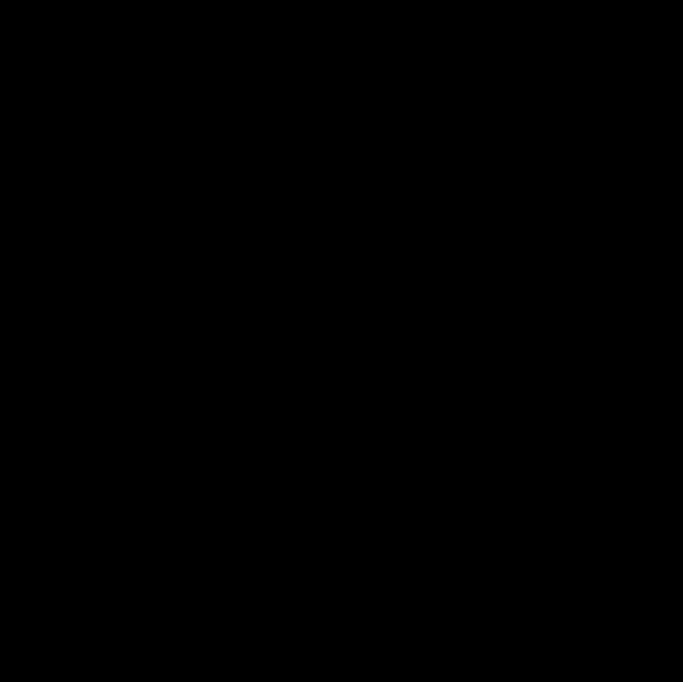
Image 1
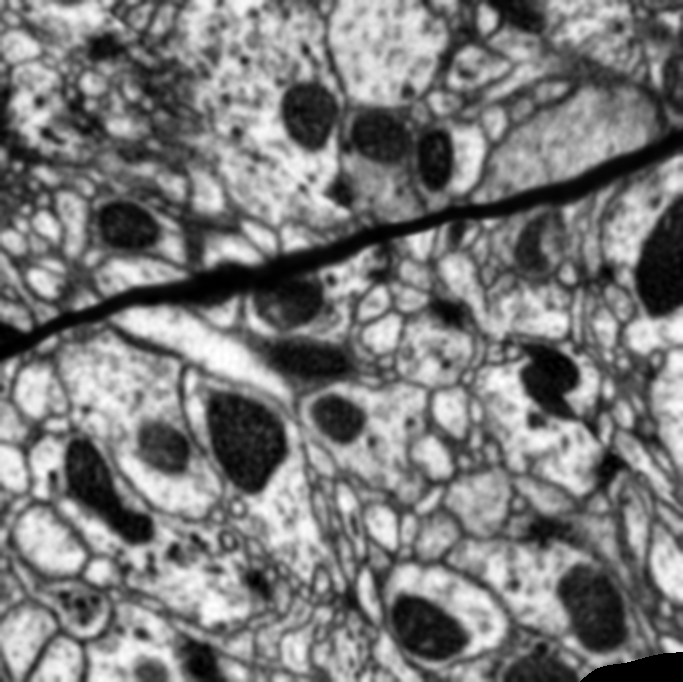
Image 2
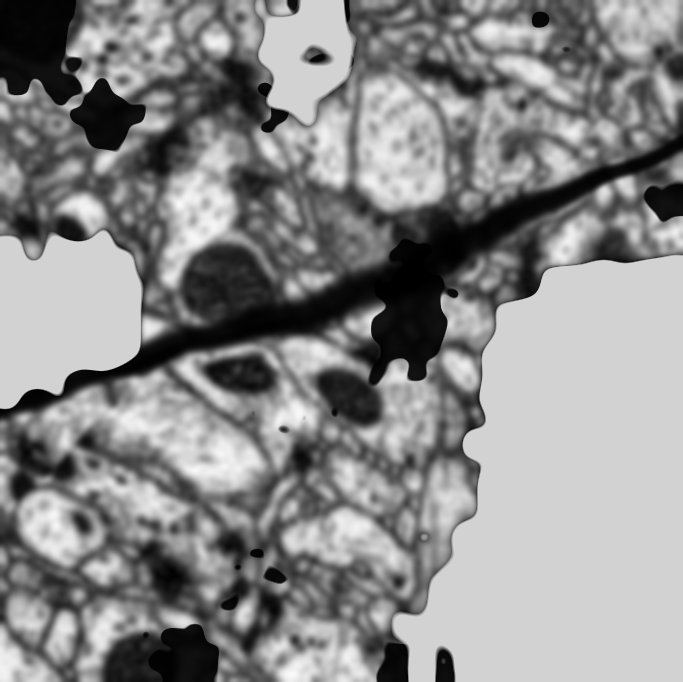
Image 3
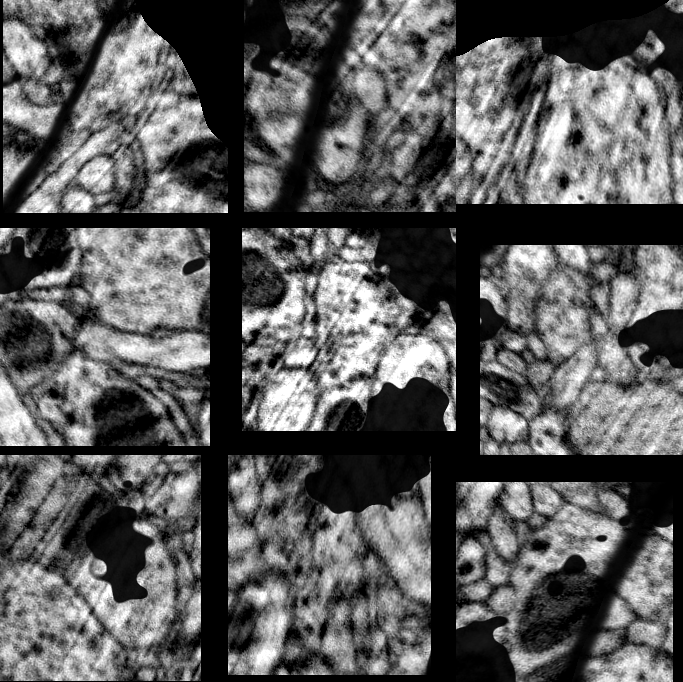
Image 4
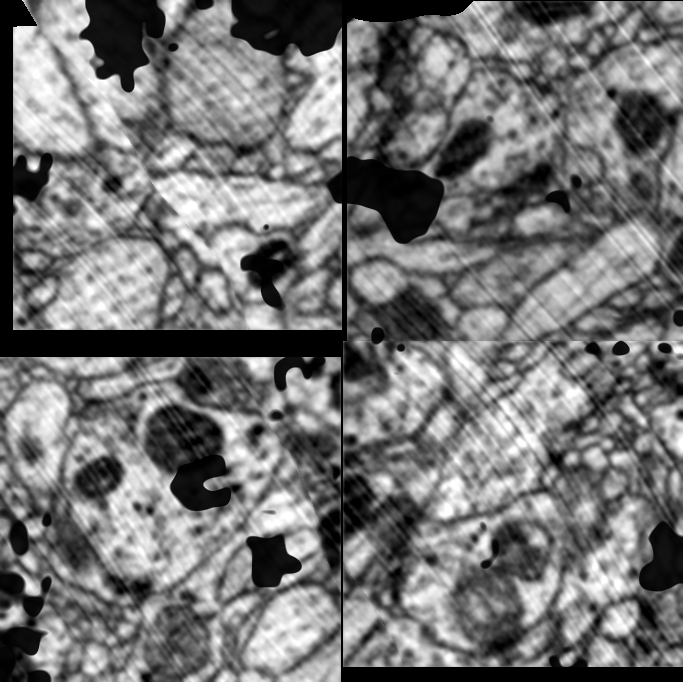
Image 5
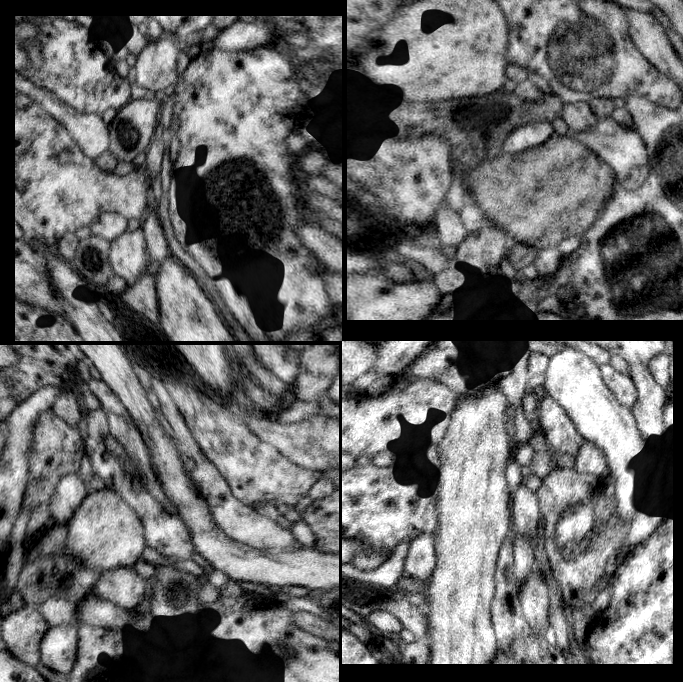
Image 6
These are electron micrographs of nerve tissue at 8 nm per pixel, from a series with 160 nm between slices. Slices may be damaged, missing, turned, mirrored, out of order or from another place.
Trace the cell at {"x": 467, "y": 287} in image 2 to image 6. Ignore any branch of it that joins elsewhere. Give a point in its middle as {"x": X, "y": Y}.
{"x": 574, "y": 381}

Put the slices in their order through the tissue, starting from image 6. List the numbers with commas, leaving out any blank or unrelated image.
6, 3, 4, 2, 5

